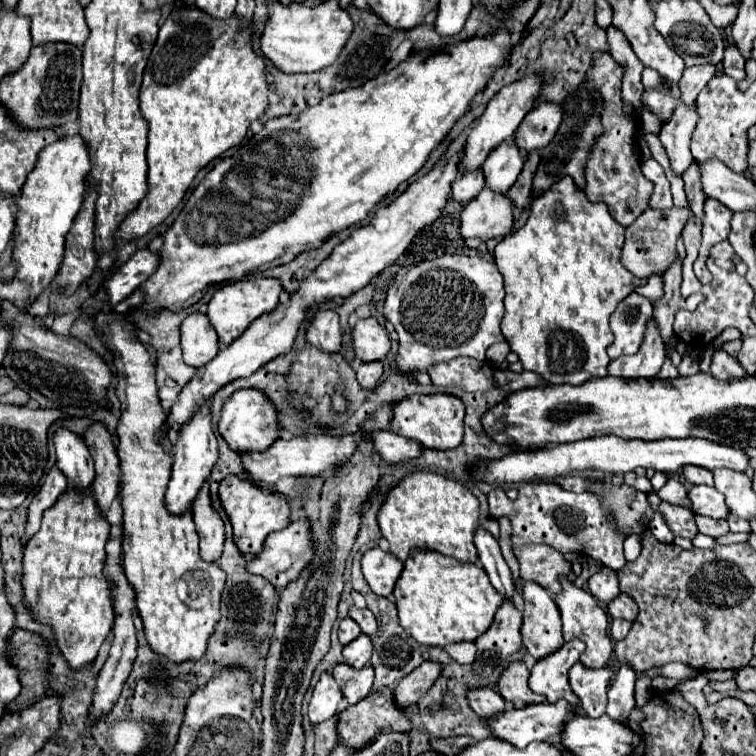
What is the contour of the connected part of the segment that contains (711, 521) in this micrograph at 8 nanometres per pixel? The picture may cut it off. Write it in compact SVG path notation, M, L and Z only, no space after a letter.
M697 516L697 524L699 524L699 532L707 534L707 536L723 536L729 532L729 522L727 518L723 520L715 520L715 518L699 518Z

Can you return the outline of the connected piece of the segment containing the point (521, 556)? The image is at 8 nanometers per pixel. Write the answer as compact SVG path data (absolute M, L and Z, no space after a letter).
M527 544L513 550L517 560L521 560L521 578L541 584L551 596L559 594L561 576L571 574L571 564L565 556L549 544Z

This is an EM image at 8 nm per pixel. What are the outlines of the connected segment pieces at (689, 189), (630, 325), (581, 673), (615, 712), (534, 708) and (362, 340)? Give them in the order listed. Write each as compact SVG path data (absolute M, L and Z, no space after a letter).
M693 162L685 172L683 172L683 180L685 180L685 192L687 192L687 200L689 200L689 208L693 210L693 214L697 218L703 216L703 202L705 202L705 194L701 188L701 176L699 176L699 166L697 162Z
M629 294L627 300L619 302L611 314L611 330L615 334L613 344L607 348L609 358L619 358L625 354L635 354L643 340L645 322L651 318L653 306L647 298L639 294Z
M577 662L569 670L569 682L573 692L581 700L581 708L587 712L591 718L599 718L605 714L605 704L607 704L607 686L611 684L613 672L609 668L601 670L591 670L585 668L581 662Z
M621 664L609 688L607 714L613 720L627 720L631 708L635 706L635 680L637 674L631 668L631 664Z
M559 700L555 704L543 702L543 704L529 704L527 708L513 708L503 712L503 716L495 716L493 722L489 722L493 736L511 742L517 748L527 748L531 742L545 742L549 736L561 734L565 722L575 714L575 706L571 706L567 700Z
M371 316L371 318L359 318L351 332L351 344L355 350L355 356L363 362L383 360L391 348L391 340L387 336L387 330Z

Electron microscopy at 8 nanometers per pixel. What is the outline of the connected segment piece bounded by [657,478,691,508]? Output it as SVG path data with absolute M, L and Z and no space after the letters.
M669 478L667 484L665 484L661 490L657 490L657 494L659 494L665 502L691 508L691 504L689 504L689 500L687 500L687 490L685 490L685 486L683 486L679 480L675 480L675 478Z

